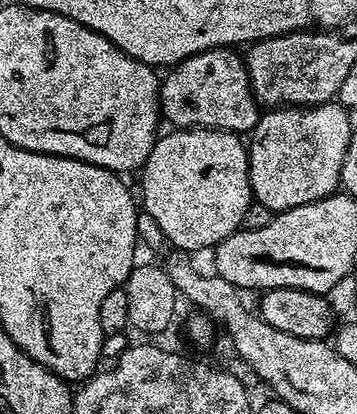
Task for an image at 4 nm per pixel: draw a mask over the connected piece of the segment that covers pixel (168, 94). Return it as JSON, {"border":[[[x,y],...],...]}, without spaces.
{"border":[[[231,47],[199,52],[175,65],[167,73],[169,76],[163,77],[158,108],[173,129],[217,128],[223,132],[251,133],[252,127],[260,121],[262,108],[252,95],[244,56],[236,52],[239,51]]]}

